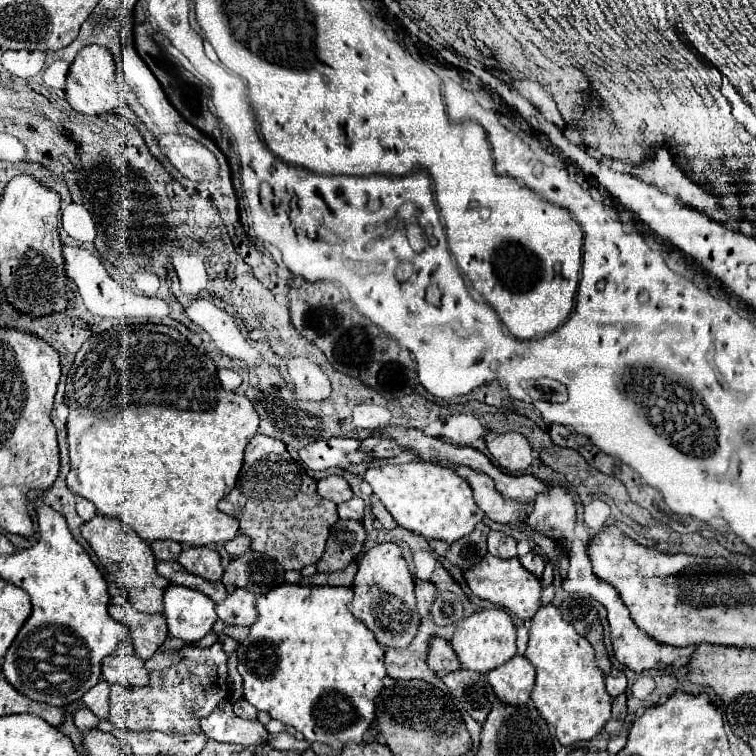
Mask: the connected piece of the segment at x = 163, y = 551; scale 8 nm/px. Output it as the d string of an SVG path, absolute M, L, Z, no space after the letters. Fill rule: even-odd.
M166 539L166 541L152 541L150 547L152 547L152 551L154 551L158 561L176 561L176 557L182 551L182 545L176 543L176 541L170 541L170 539Z

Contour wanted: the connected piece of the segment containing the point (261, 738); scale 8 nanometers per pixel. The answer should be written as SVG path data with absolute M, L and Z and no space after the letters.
M224 701L208 717L200 719L202 731L220 743L240 743L240 745L260 745L266 743L270 733L258 721L248 721L232 711L232 703Z

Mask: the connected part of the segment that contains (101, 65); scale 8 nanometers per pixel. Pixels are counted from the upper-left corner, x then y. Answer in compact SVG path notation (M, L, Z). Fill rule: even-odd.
M88 45L88 47L78 51L76 59L70 65L68 77L66 77L66 99L68 99L68 103L70 103L70 107L74 111L84 113L84 115L104 115L104 113L110 113L110 111L126 107L128 100L133 100L133 97L136 97L136 95L124 81L124 75L118 79L118 71L116 71L114 59L112 59L112 55L110 55L110 51L106 47ZM118 85L119 94L124 97L124 106L122 107L120 107L122 99L118 95Z

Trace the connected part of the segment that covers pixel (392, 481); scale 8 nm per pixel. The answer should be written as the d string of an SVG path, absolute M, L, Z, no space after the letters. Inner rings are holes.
M410 461L402 465L372 465L362 479L372 487L374 495L384 503L384 507L390 511L398 525L426 539L454 543L456 539L472 533L476 523L484 519L482 509L472 497L470 485L460 479L454 469L438 463Z

